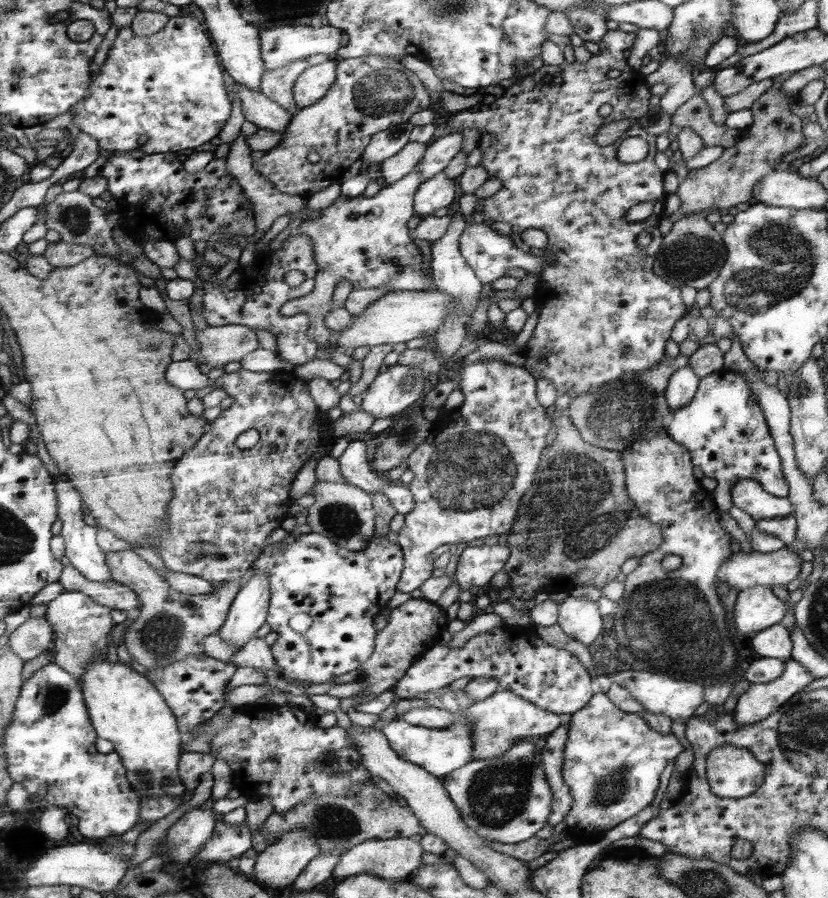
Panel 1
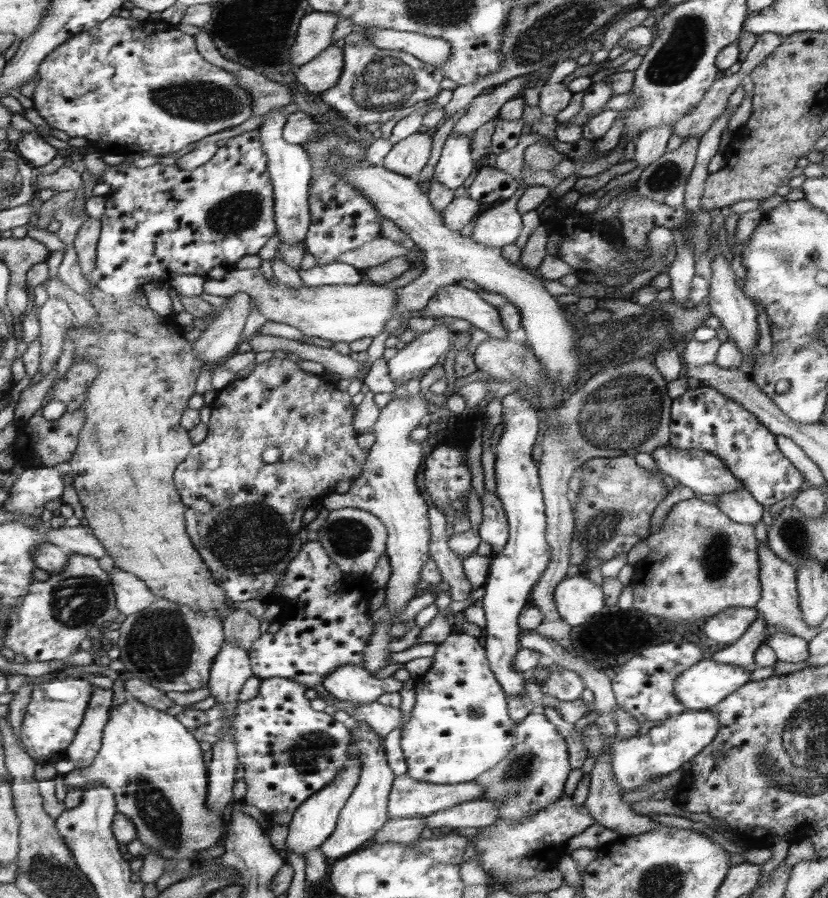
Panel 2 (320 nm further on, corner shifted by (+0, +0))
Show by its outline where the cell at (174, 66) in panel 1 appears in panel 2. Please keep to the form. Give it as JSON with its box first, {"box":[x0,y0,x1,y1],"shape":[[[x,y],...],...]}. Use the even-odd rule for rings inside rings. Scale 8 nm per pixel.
{"box":[31,15,253,156],"shape":[[[114,15],[101,22],[100,25],[94,26],[93,29],[87,30],[85,33],[75,34],[64,44],[58,45],[57,49],[54,49],[44,61],[41,61],[37,74],[40,80],[38,80],[31,98],[33,108],[38,111],[38,114],[51,128],[63,130],[70,137],[86,138],[88,145],[98,146],[96,152],[99,155],[105,153],[134,155],[140,152],[153,154],[154,156],[179,155],[185,151],[188,144],[202,140],[210,134],[216,134],[220,130],[238,126],[253,116],[249,92],[242,85],[239,85],[237,76],[224,70],[224,68],[206,62],[204,57],[200,56],[198,50],[196,50],[194,35],[184,33],[178,29],[178,25],[170,24],[161,19],[138,20],[133,16],[123,18],[120,15]]]}

